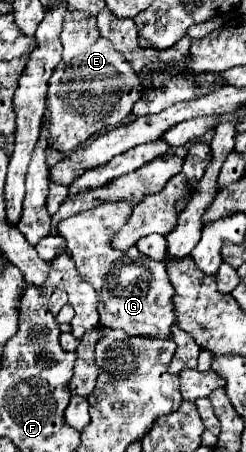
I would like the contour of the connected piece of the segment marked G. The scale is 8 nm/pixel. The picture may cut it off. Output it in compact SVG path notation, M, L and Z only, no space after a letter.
M103 203L95 209L63 219L57 225L57 233L67 241L71 257L77 265L81 277L93 283L99 293L99 323L111 329L121 329L127 335L145 335L157 339L171 339L171 327L177 323L173 295L175 289L169 283L165 263L153 261L131 247L129 251L119 251L111 247L113 235L131 217L131 203Z

